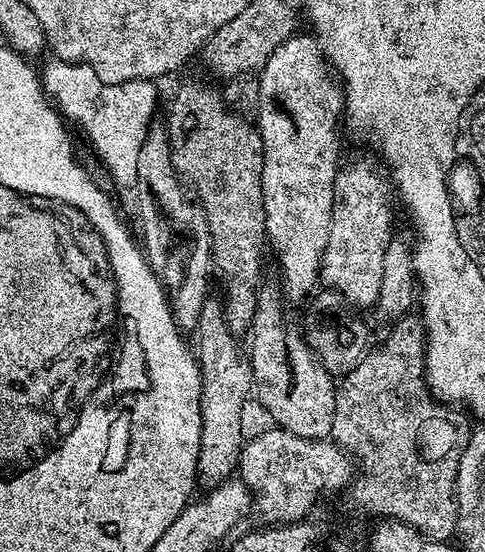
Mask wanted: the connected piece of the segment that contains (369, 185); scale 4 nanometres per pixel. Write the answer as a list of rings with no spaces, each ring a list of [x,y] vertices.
[[[358,158],[355,162],[350,162],[339,169],[338,175],[334,177],[334,203],[332,204],[332,228],[328,228],[328,248],[324,248],[322,253],[322,269],[320,271],[320,282],[325,289],[335,290],[346,302],[346,305],[355,311],[363,312],[369,308],[377,307],[378,297],[380,296],[380,276],[384,276],[384,252],[388,248],[392,231],[390,231],[390,194],[392,198],[392,186],[388,181],[387,175],[382,174],[366,158]]]

